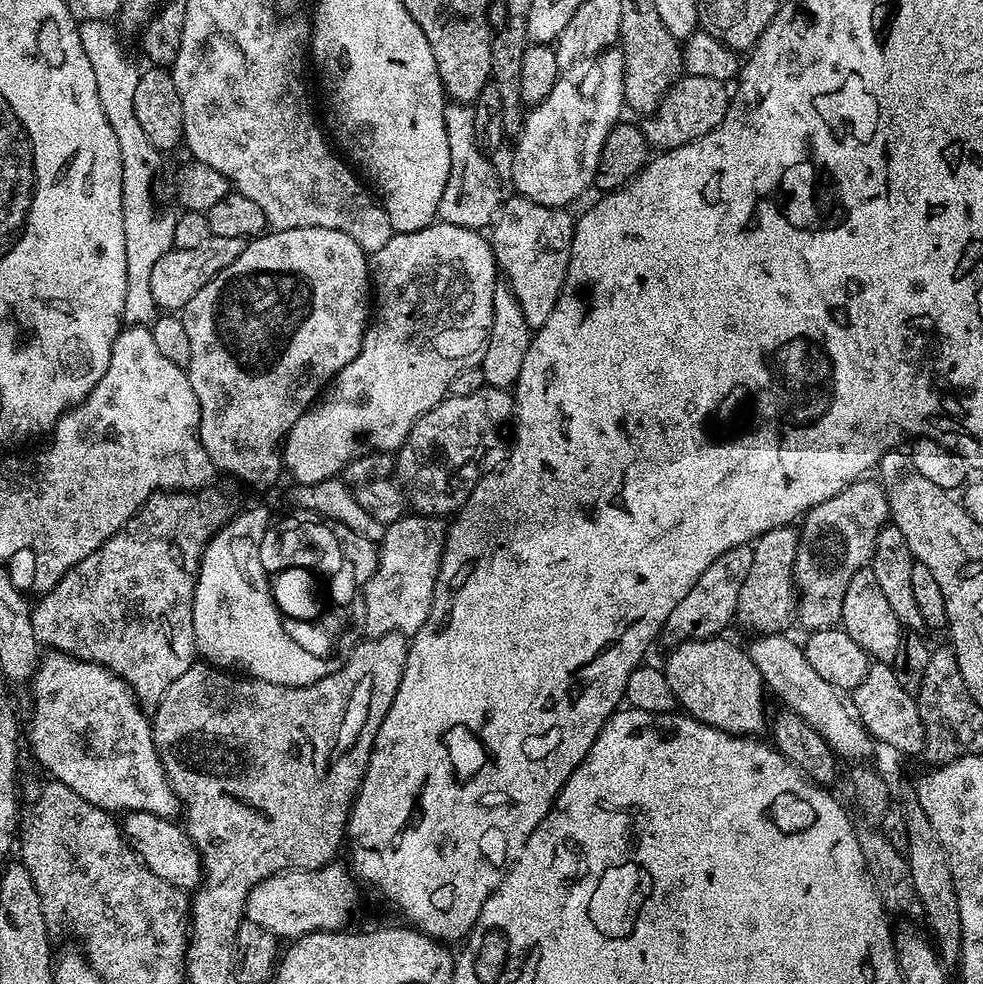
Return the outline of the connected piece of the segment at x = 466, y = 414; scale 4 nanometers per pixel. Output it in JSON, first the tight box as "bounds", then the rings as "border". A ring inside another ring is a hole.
{"bounds":[395,386,514,517],"border":[[[479,386],[473,392],[468,392],[465,396],[455,396],[449,394],[444,397],[444,401],[438,406],[434,406],[410,430],[404,445],[395,453],[396,473],[395,479],[401,488],[407,503],[413,513],[421,516],[447,517],[449,514],[459,512],[460,507],[470,498],[474,486],[480,480],[482,469],[485,467],[484,459],[488,456],[488,451],[496,444],[496,435],[500,432],[500,427],[504,423],[511,421],[514,416],[514,396],[506,388],[489,388]]]}

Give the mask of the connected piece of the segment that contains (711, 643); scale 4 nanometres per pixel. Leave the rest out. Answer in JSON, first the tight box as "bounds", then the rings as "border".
{"bounds":[662,639,766,737],"border":[[[724,639],[679,641],[662,661],[666,682],[674,690],[677,705],[687,715],[732,736],[759,737],[766,728],[764,679],[747,651]]]}

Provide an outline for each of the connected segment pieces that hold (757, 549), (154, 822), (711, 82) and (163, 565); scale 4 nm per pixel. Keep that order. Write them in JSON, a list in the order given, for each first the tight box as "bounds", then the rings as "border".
[{"bounds":[735,526,798,636],"border":[[[789,526],[770,530],[754,541],[751,550],[750,571],[738,594],[735,623],[761,636],[784,632],[787,624],[793,623],[798,599],[794,578],[794,558],[798,550],[797,529]]]},{"bounds":[122,812,204,890],"border":[[[130,812],[123,817],[122,827],[130,847],[140,855],[147,868],[158,874],[158,878],[181,890],[199,888],[204,878],[204,863],[200,860],[200,851],[188,837],[187,831],[175,819],[158,814]]]},{"bounds":[643,74,730,150],"border":[[[687,74],[668,89],[660,109],[643,121],[644,136],[656,150],[686,146],[714,130],[726,118],[730,107],[730,92],[725,81],[714,78],[698,78]]]},{"bounds":[32,490,204,706],"border":[[[165,490],[154,493],[146,503],[135,512],[122,527],[113,534],[103,546],[98,550],[94,550],[94,554],[86,554],[86,558],[82,558],[82,562],[78,562],[74,567],[67,572],[62,579],[51,588],[49,592],[43,593],[39,597],[40,601],[35,601],[32,608],[32,625],[34,626],[34,638],[37,645],[43,646],[45,649],[54,652],[65,652],[68,656],[77,656],[80,660],[89,660],[95,664],[100,664],[103,668],[109,668],[115,676],[121,676],[132,688],[132,692],[136,699],[144,706],[155,706],[159,704],[162,694],[166,694],[166,690],[170,690],[170,685],[173,684],[174,678],[182,678],[182,674],[186,674],[186,670],[190,670],[190,666],[197,659],[198,653],[196,651],[196,639],[194,638],[194,614],[192,613],[192,603],[194,602],[194,590],[196,589],[196,575],[200,572],[200,560],[204,557],[203,550],[174,550],[174,490]]]}]

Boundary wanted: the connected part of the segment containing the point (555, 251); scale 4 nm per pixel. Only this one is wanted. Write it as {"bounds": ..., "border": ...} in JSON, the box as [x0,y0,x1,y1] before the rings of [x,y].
{"bounds":[490,196,574,330],"border":[[[509,196],[509,200],[507,197],[501,203],[496,219],[490,225],[490,243],[497,269],[503,279],[504,276],[508,279],[505,281],[514,298],[518,298],[522,318],[526,318],[529,329],[535,330],[550,318],[564,285],[570,262],[574,216],[562,208],[530,202],[525,196]]]}

